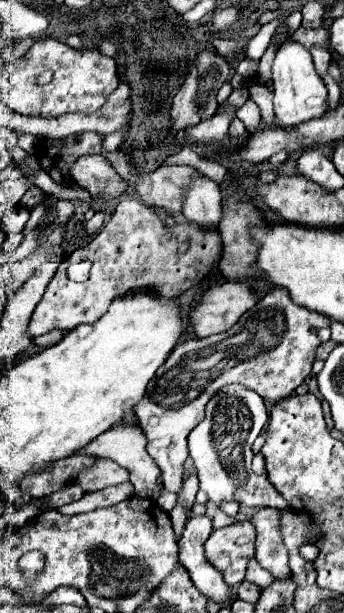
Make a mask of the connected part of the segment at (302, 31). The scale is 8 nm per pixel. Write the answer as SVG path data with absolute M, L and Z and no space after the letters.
M300 27L298 31L294 31L290 37L294 37L298 43L302 43L306 49L314 47L314 45L322 45L326 47L328 45L328 29L306 29L306 27Z

